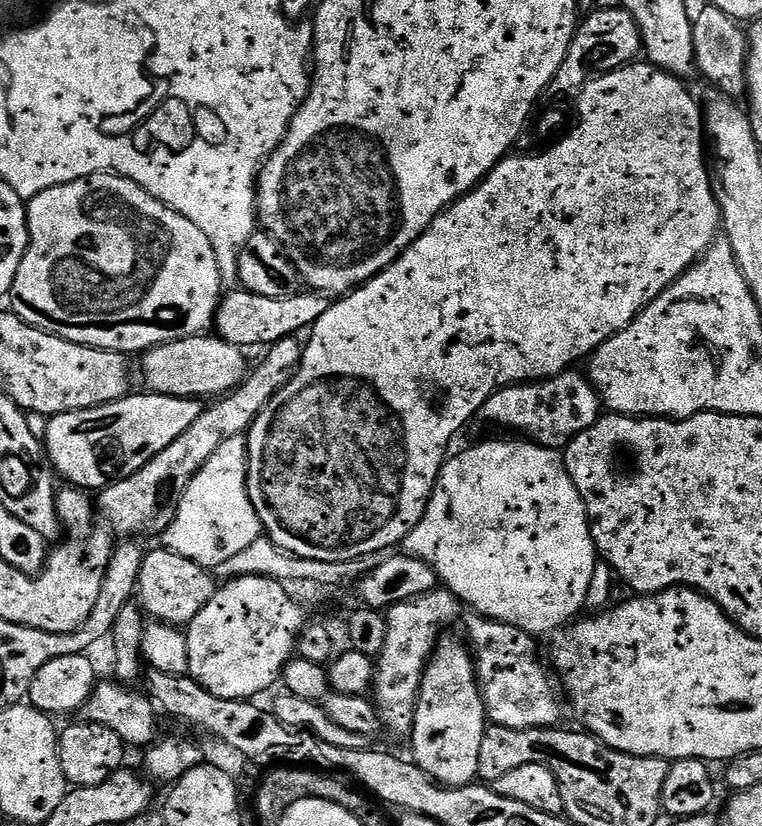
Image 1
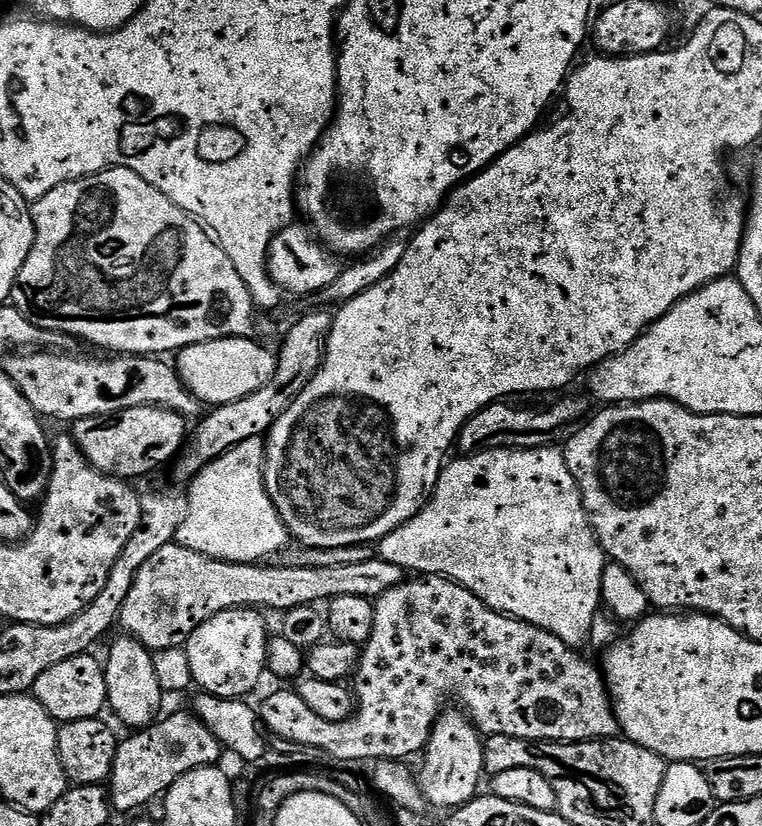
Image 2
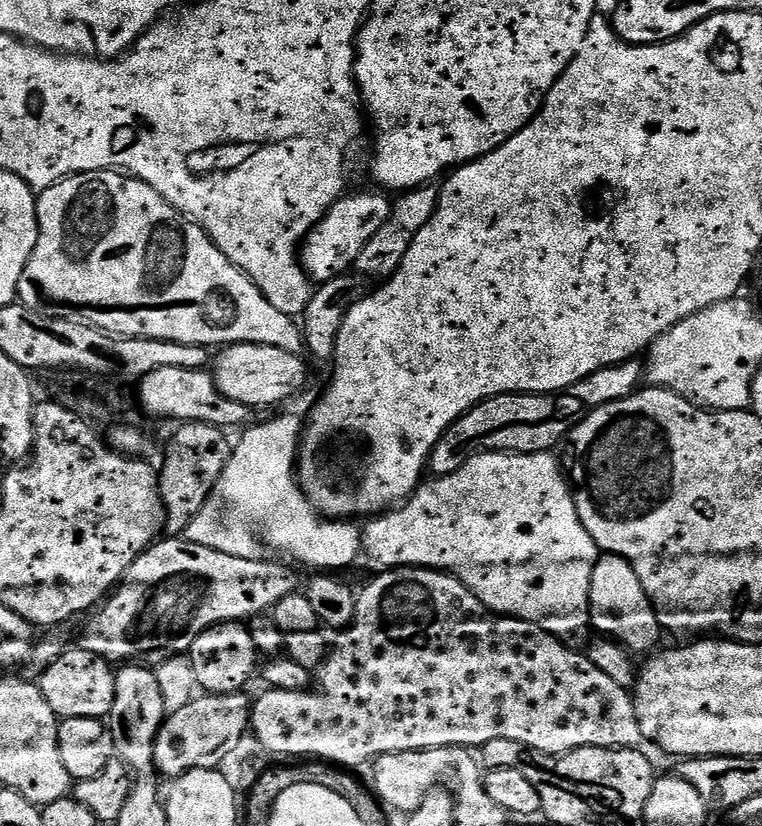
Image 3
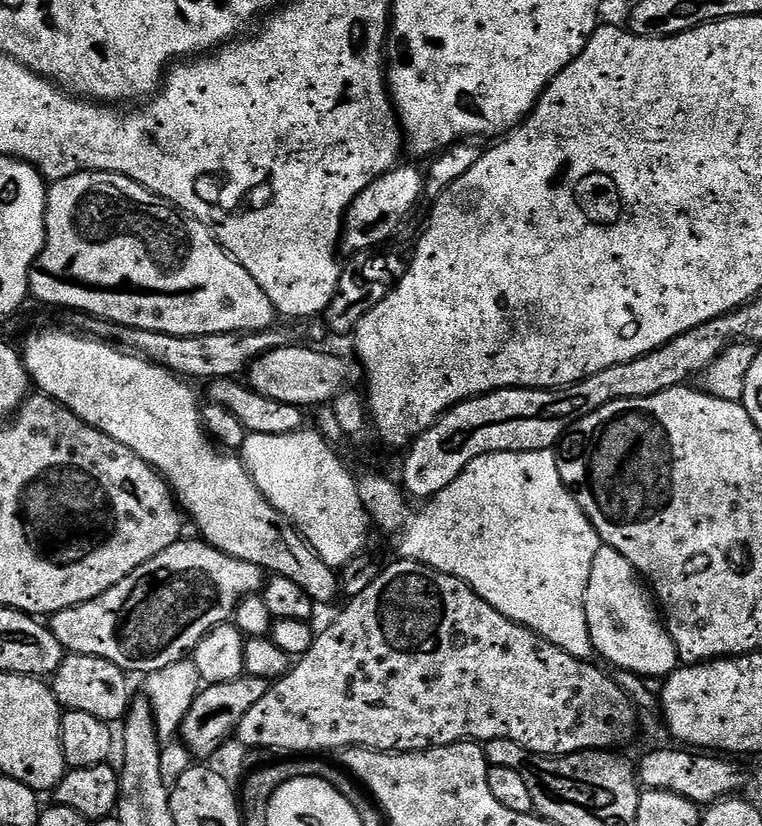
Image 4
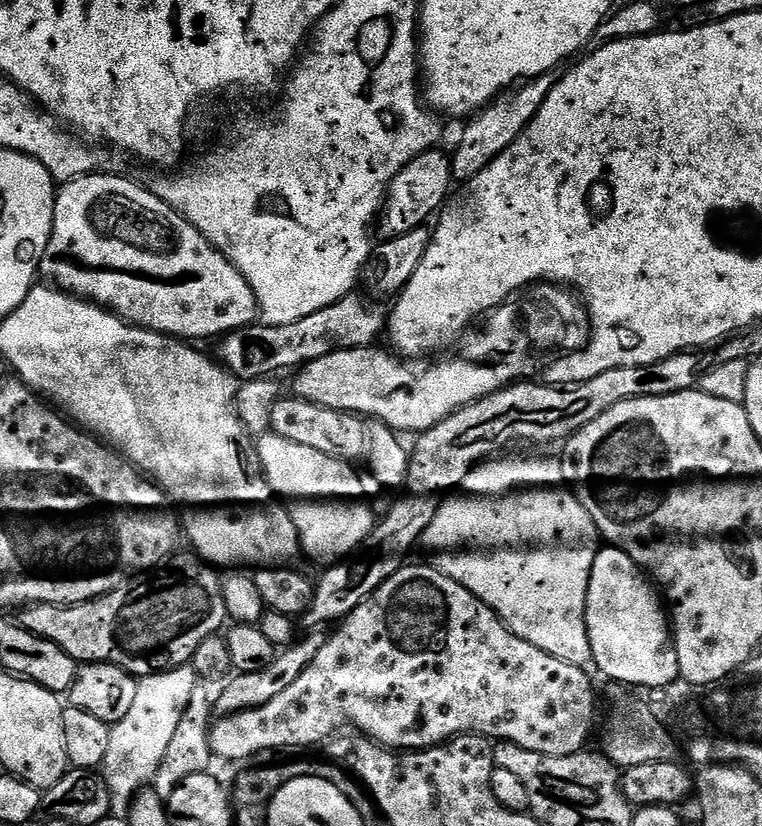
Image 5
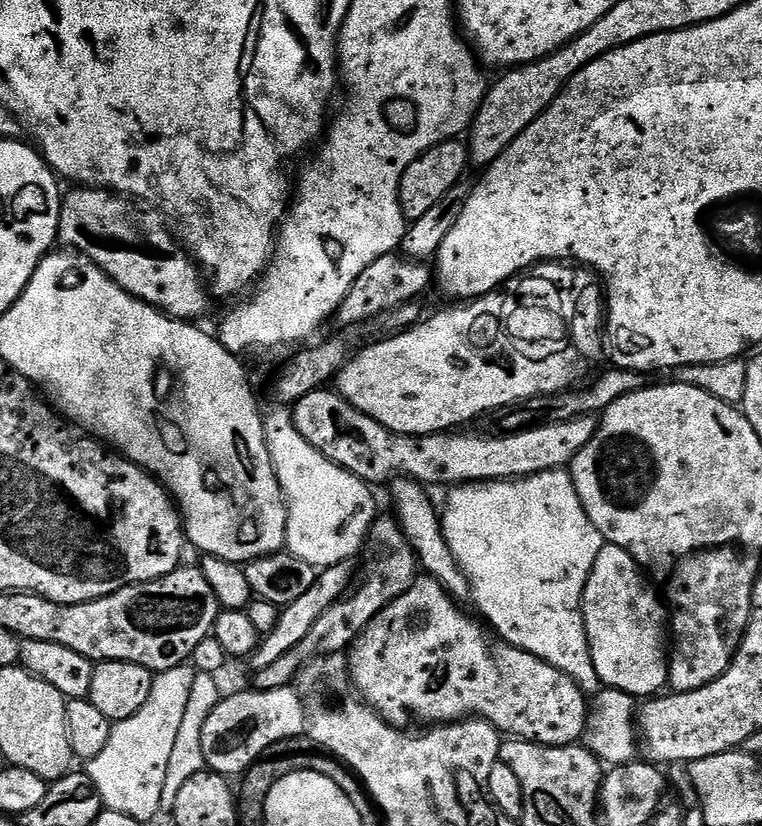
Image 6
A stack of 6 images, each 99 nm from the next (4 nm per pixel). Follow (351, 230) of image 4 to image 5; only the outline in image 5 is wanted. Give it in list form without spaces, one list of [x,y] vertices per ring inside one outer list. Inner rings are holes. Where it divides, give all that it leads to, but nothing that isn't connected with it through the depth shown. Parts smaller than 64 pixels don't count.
[[[440,150],[420,153],[418,158],[414,158],[401,172],[397,172],[395,178],[388,183],[382,211],[378,216],[379,235],[383,239],[393,240],[402,234],[410,234],[410,230],[425,227],[447,201],[453,184],[452,162],[445,153],[444,156]]]

